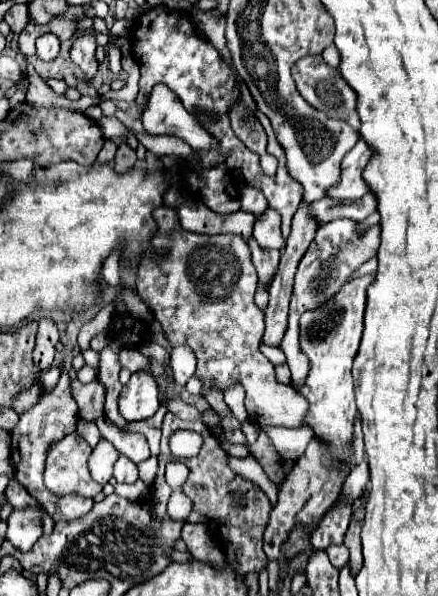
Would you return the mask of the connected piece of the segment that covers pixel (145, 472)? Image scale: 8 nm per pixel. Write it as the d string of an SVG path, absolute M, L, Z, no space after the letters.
M150 457L150 459L142 461L142 463L138 463L138 471L140 471L140 479L142 479L146 485L150 485L150 483L154 481L154 475L156 475L156 471L158 471L156 457Z

